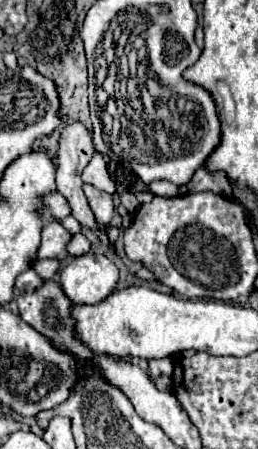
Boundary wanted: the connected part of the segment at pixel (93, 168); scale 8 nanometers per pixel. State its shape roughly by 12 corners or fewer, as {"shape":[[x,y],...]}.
{"shape":[[100,153],[82,171],[82,181],[98,191],[114,193],[116,187],[108,175]]}

